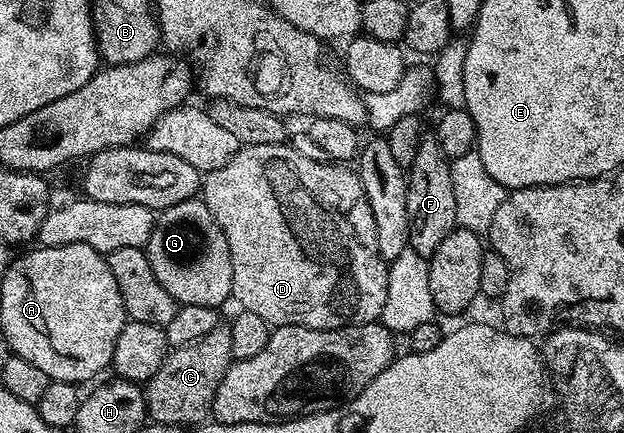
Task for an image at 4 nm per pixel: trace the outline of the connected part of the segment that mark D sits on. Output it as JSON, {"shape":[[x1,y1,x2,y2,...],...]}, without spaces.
{"shape":[[286,142,276,144,252,144,242,146,220,168,209,171,203,177,200,187,200,200,212,212,216,224,228,240,228,252,232,256,232,298,241,309,260,316,271,328,279,326,303,326,317,330,335,330,345,326,359,326,365,322,376,322,381,319,384,300,388,296,388,263,382,259,376,244,376,220,372,220,372,208,364,192,361,180,349,165,335,164,327,160,310,160,296,152]]}

